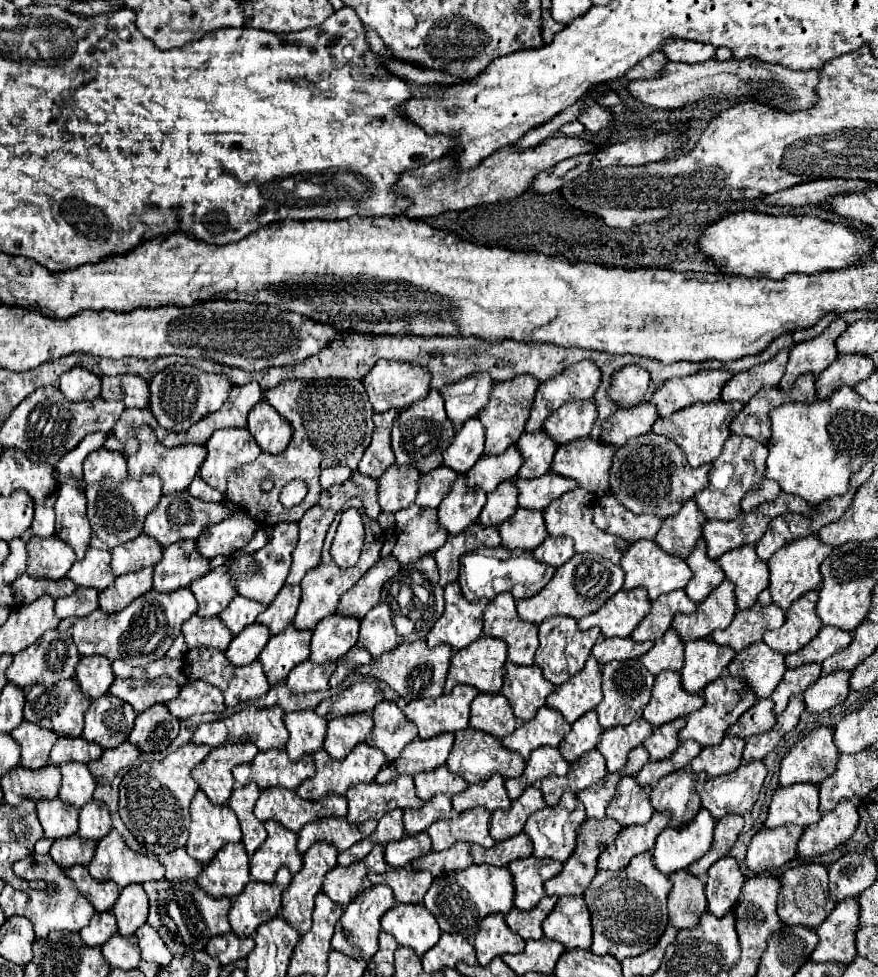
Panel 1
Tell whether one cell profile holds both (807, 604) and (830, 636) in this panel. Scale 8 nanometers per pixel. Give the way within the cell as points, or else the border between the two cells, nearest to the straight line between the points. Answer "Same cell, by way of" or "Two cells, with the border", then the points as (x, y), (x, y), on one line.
Two cells, with the border (785, 656), (805, 647), (816, 637), (818, 631), (823, 626)

